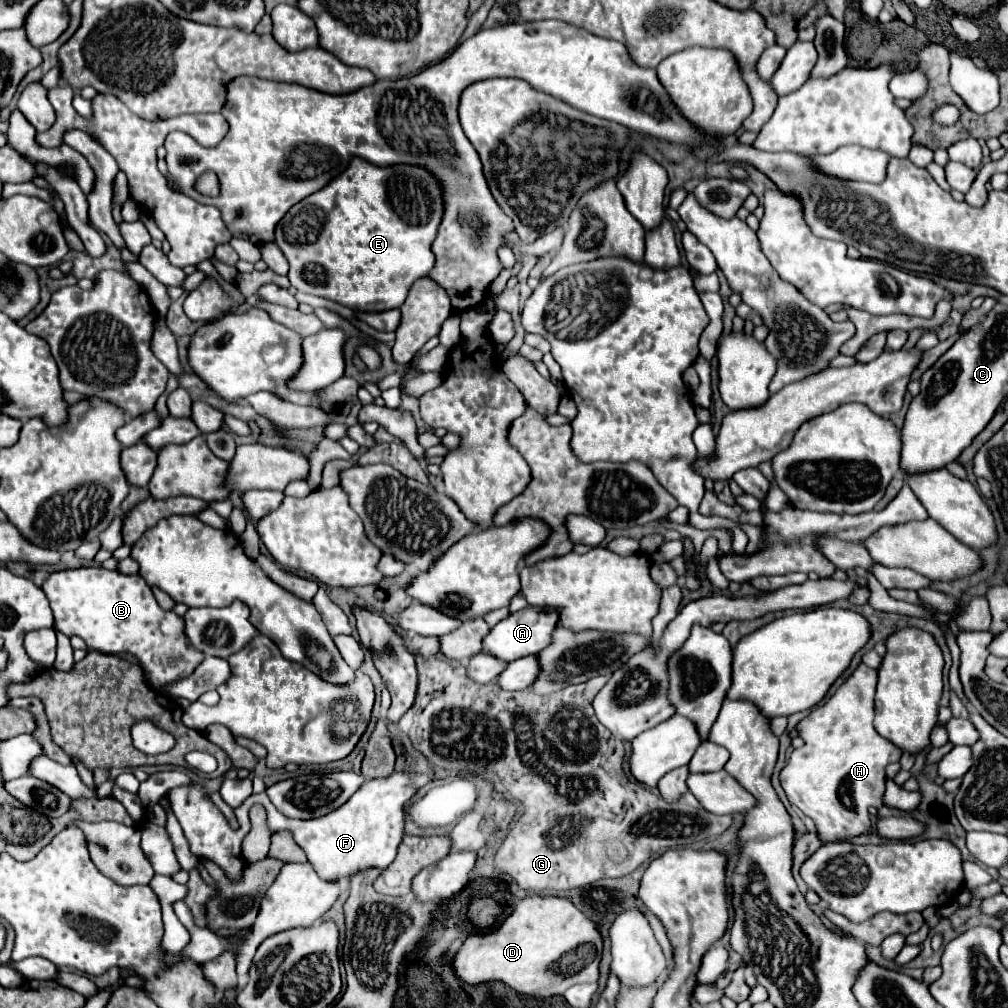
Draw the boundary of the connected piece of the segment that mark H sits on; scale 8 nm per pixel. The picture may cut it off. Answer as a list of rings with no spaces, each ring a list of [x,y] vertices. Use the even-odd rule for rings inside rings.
[[[861,663],[825,705],[799,723],[805,747],[795,749],[781,771],[787,799],[815,821],[823,845],[871,831],[869,807],[883,807],[885,765],[901,757],[901,751],[873,729],[875,687],[877,671]]]

